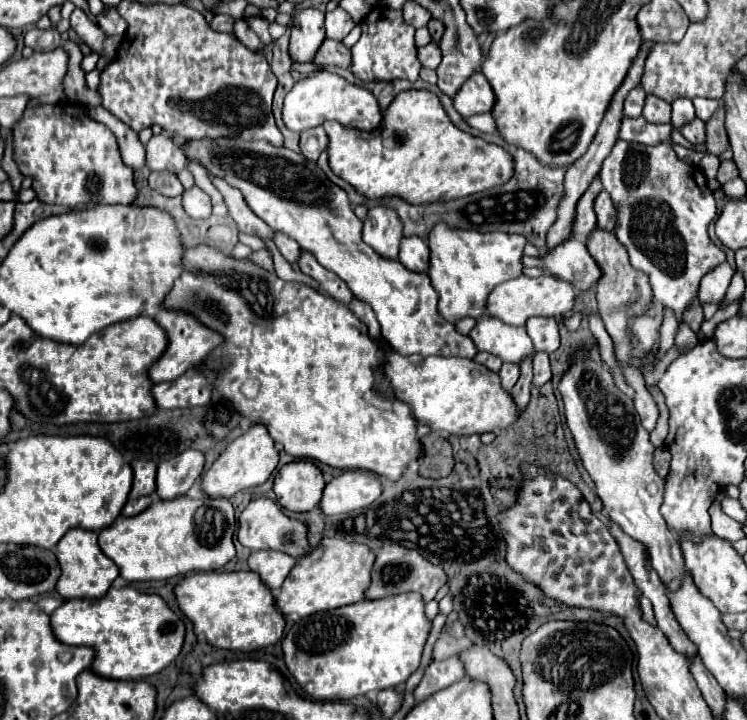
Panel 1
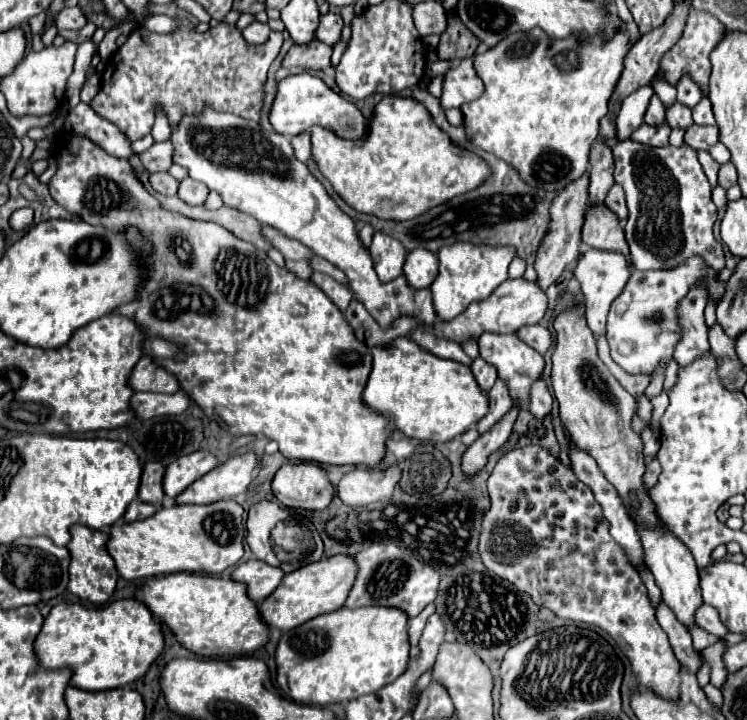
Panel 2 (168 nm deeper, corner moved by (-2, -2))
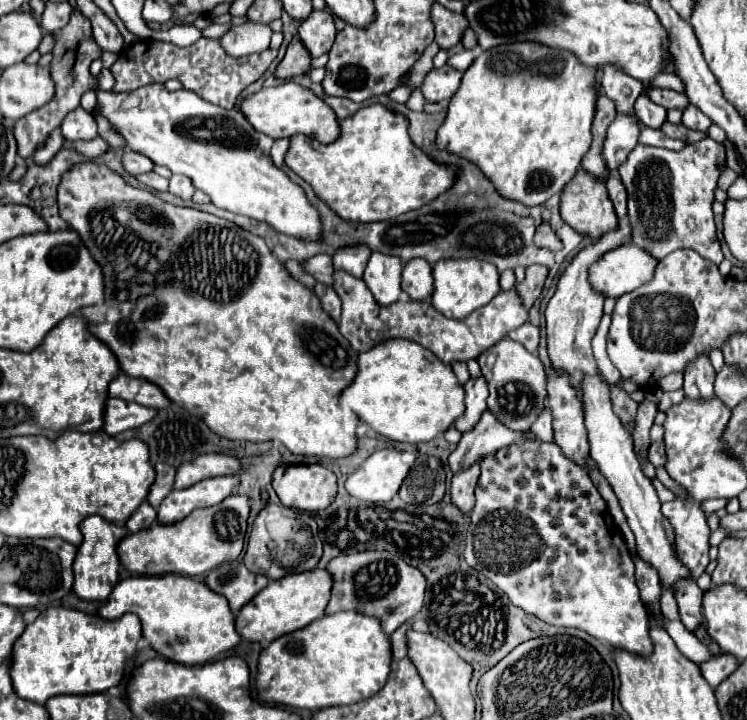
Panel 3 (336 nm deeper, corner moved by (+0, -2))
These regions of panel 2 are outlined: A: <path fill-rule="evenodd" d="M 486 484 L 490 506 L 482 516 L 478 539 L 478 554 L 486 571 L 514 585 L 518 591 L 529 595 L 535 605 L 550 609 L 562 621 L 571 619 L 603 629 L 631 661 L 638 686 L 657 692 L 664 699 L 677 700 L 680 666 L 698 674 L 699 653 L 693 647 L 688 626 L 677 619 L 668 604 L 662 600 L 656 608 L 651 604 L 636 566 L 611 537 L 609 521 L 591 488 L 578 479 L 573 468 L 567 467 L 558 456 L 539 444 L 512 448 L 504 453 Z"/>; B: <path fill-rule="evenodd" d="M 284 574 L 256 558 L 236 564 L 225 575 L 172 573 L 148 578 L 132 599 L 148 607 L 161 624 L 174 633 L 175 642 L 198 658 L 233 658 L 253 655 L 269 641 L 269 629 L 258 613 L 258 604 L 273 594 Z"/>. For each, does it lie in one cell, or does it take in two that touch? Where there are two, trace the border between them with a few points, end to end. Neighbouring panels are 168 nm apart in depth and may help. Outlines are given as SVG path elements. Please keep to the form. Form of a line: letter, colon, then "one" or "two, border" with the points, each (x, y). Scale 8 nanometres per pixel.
A: two, border (656, 608), (655, 617), (657, 624), (665, 634), (673, 656), (681, 664)
B: two, border (228, 573), (231, 579), (245, 585), (245, 593), (257, 604)

